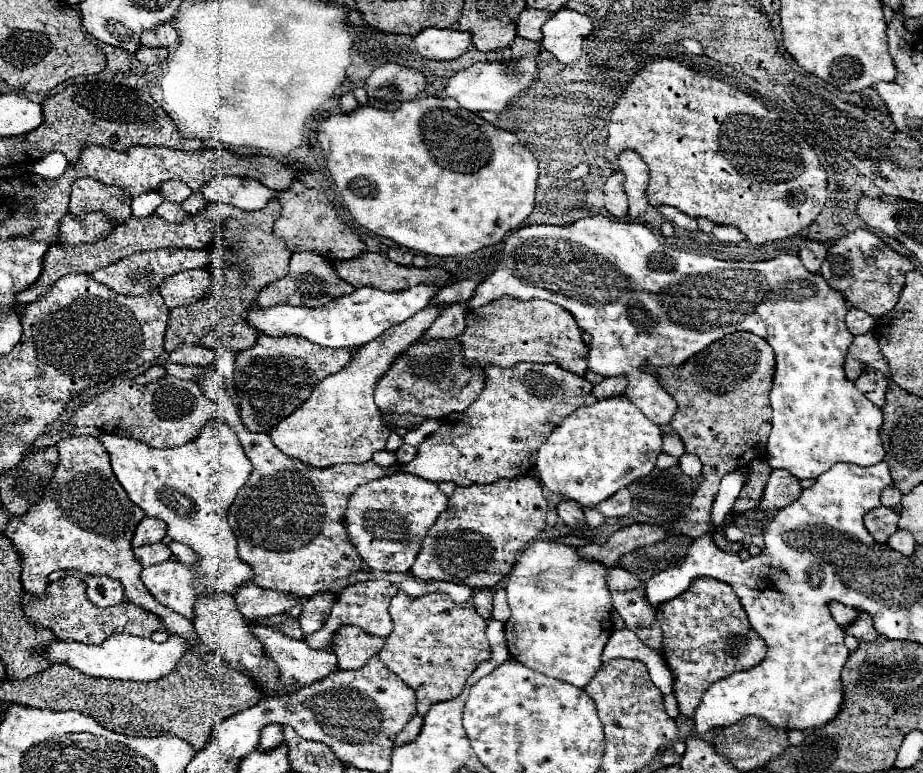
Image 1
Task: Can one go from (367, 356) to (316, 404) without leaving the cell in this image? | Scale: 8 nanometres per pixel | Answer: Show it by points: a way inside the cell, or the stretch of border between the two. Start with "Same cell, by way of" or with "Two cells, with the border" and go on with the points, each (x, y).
Same cell, by way of (332, 400)

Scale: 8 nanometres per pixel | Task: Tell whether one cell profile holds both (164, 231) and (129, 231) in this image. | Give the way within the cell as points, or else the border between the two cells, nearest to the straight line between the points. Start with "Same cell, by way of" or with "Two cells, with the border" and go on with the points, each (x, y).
Same cell, by way of (162, 230), (156, 241), (138, 234)

